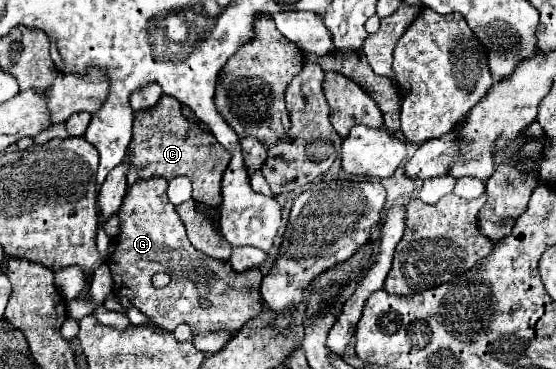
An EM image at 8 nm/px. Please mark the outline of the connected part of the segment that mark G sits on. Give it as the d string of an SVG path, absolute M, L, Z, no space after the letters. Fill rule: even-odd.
M152 177L138 181L126 191L120 207L120 235L114 241L114 255L108 261L114 277L114 295L126 295L136 309L168 331L174 331L180 323L188 323L194 335L210 335L210 331L230 331L234 335L248 319L262 311L262 273L252 267L238 275L230 267L230 261L206 259L186 239L184 223L176 207L166 199L166 187L166 179ZM160 271L172 279L164 289L156 289L150 281ZM200 297L206 297L212 305L202 309L198 303Z

